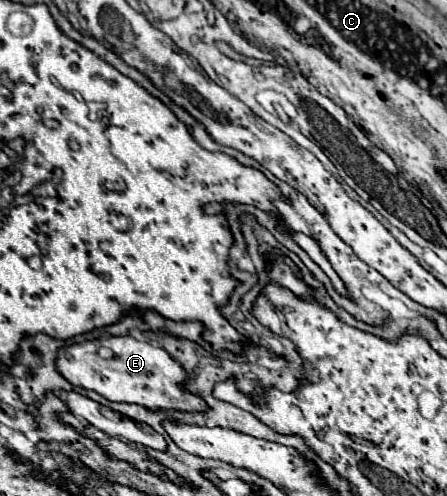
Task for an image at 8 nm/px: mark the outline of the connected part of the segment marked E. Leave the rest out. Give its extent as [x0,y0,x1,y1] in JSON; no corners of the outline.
[56,336,206,410]

